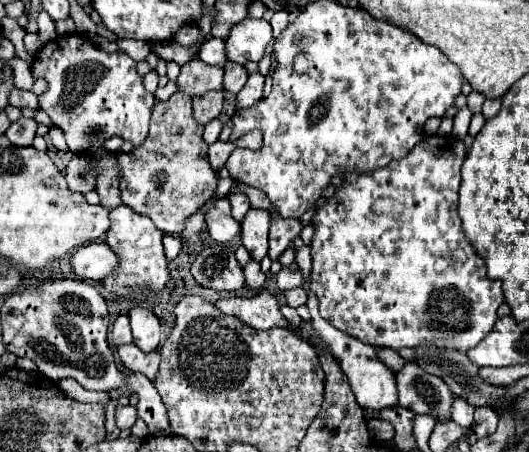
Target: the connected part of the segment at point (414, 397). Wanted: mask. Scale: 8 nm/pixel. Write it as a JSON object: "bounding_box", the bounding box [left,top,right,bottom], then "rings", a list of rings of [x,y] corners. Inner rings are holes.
{"bounding_box":[395,363,453,423],"rings":[[[407,363],[395,377],[401,407],[413,413],[427,413],[437,423],[451,421],[453,393],[449,397],[449,387],[443,379],[425,373],[415,363]]]}

